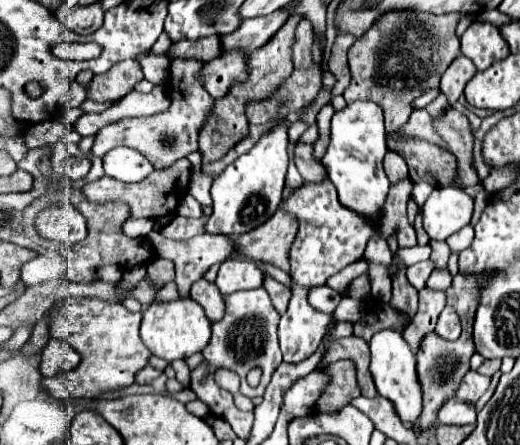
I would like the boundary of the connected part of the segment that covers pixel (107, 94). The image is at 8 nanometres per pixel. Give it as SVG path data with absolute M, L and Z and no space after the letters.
M128 59L122 63L116 63L110 71L102 75L94 75L90 89L88 89L88 99L104 103L104 101L118 101L126 93L132 91L132 87L142 81L142 67L136 59Z

